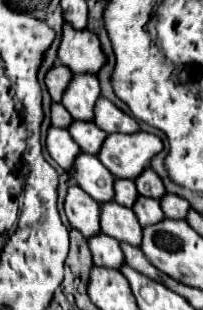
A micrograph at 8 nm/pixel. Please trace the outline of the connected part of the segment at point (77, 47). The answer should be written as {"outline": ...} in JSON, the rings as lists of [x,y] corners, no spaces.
{"outline":[[[69,24],[63,26],[63,40],[59,46],[59,60],[73,74],[99,74],[107,64],[97,36],[89,30],[75,32]]]}

